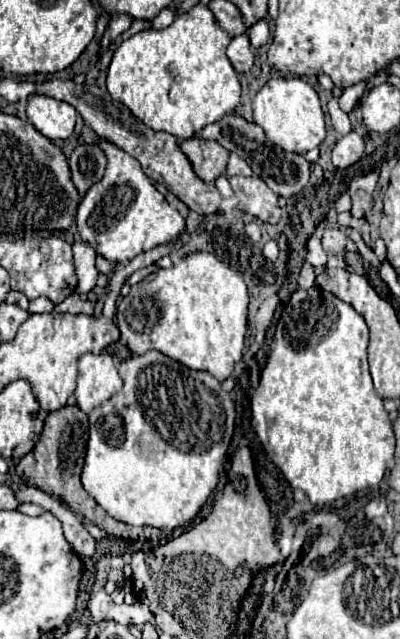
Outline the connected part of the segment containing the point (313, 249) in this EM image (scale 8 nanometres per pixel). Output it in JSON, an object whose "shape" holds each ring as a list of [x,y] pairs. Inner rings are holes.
{"shape":[[[310,236],[308,244],[306,244],[306,262],[310,262],[314,268],[322,268],[326,264],[326,252],[322,250],[320,238],[318,236]]]}

